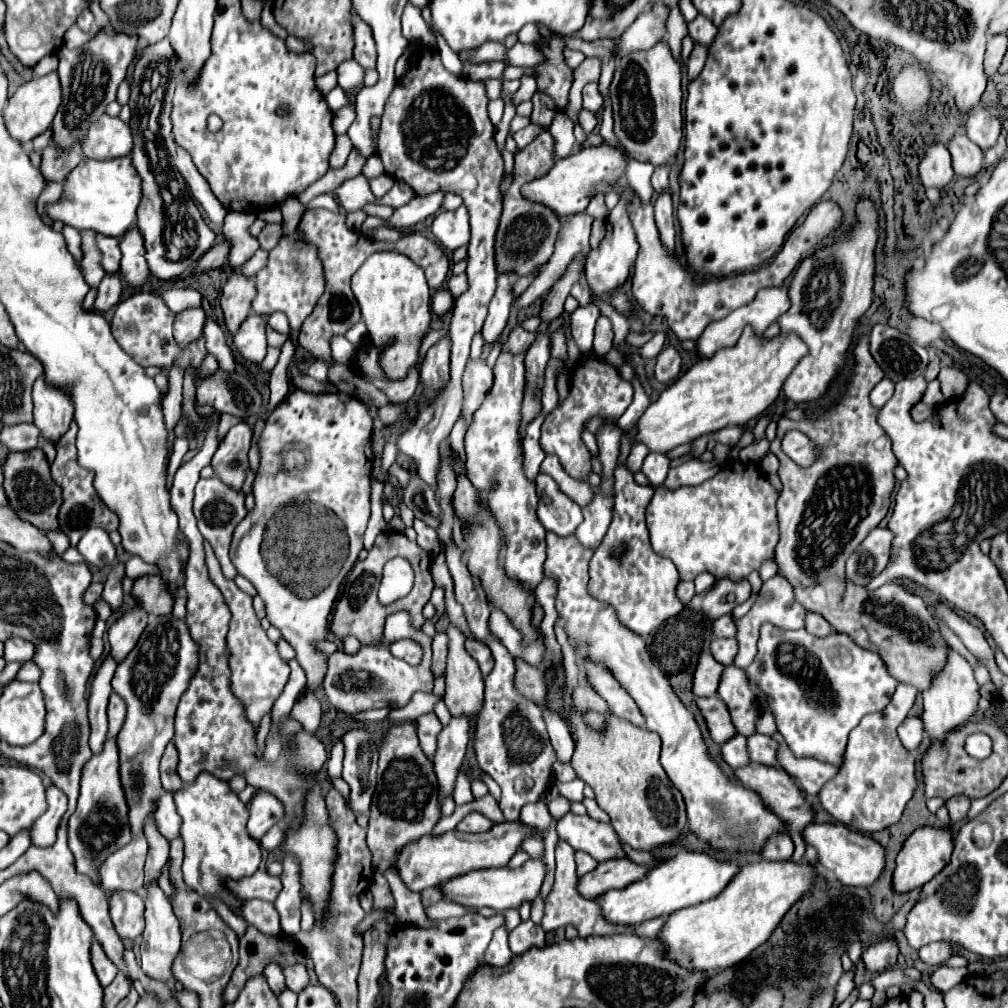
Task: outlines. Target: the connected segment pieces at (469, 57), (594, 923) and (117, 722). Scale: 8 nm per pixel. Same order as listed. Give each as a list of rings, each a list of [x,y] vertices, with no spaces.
[[[484,43],[476,51],[462,51],[458,53],[460,61],[468,63],[486,63],[486,61],[504,61],[506,47],[504,43]]]
[[[558,841],[558,845],[556,845],[556,879],[554,879],[550,895],[544,899],[544,917],[540,921],[540,927],[544,927],[544,931],[554,931],[554,929],[566,927],[566,925],[574,925],[578,929],[580,937],[614,935],[614,933],[632,931],[632,927],[608,923],[602,917],[596,901],[588,901],[576,891],[576,881],[578,881],[578,875],[576,875],[576,863],[574,863],[574,849],[566,841]]]
[[[112,693],[108,703],[108,735],[110,737],[116,737],[120,733],[124,717],[126,717],[126,705],[116,693]]]

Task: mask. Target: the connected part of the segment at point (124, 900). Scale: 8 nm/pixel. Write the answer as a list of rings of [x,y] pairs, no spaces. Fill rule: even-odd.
[[[114,891],[108,897],[110,919],[122,939],[134,939],[144,931],[144,901],[134,891]]]

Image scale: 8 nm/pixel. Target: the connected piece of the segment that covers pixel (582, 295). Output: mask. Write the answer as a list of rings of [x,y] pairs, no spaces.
[[[580,277],[580,283],[570,291],[570,295],[580,303],[580,305],[588,305],[590,303],[590,287],[586,283],[586,277]]]

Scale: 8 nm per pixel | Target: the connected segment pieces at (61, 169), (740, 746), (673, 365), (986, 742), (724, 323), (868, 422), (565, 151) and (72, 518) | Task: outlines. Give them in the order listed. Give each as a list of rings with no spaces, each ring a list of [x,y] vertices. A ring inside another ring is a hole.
[[[50,143],[44,151],[42,151],[42,165],[40,165],[40,173],[50,179],[50,181],[64,181],[64,177],[72,171],[72,167],[76,167],[82,161],[82,155],[76,149],[62,149],[56,147],[54,143]]]
[[[736,735],[730,741],[726,741],[722,745],[722,755],[724,755],[724,761],[732,769],[746,767],[746,765],[752,763],[750,761],[750,755],[748,755],[748,745],[746,745],[746,737],[744,735]]]
[[[666,347],[660,351],[660,355],[656,357],[656,381],[660,383],[672,383],[678,373],[680,373],[680,355],[674,347]]]
[[[974,733],[974,735],[970,735],[968,741],[966,741],[966,751],[968,751],[972,757],[976,757],[976,759],[984,759],[984,757],[988,757],[990,751],[992,751],[992,741],[990,741],[990,737],[984,735],[984,733]]]
[[[786,287],[760,289],[752,303],[742,305],[736,311],[732,311],[728,317],[720,319],[720,321],[714,321],[712,325],[708,325],[704,329],[704,335],[700,335],[700,339],[696,339],[696,351],[698,351],[698,355],[702,359],[706,359],[706,357],[712,357],[722,347],[734,347],[746,327],[752,327],[754,335],[762,335],[768,329],[768,325],[774,323],[784,311],[788,311],[788,291],[786,291]]]
[[[860,337],[858,345],[854,347],[854,357],[856,357],[856,367],[850,377],[850,385],[844,391],[842,399],[838,405],[834,405],[826,413],[812,411],[808,413],[816,421],[792,421],[782,417],[778,421],[778,435],[770,445],[770,451],[776,453],[780,461],[778,475],[784,483],[784,489],[778,497],[778,527],[780,527],[780,541],[776,545],[776,563],[780,573],[792,583],[796,601],[806,609],[820,613],[836,631],[842,631],[856,639],[856,643],[868,651],[878,653],[890,675],[896,677],[902,683],[914,685],[918,691],[926,691],[932,683],[932,679],[942,671],[946,659],[948,659],[948,649],[950,645],[944,641],[940,627],[934,619],[934,615],[928,611],[926,603],[922,597],[908,593],[896,583],[886,583],[884,587],[868,593],[864,587],[854,587],[846,583],[844,577],[844,563],[846,559],[854,553],[854,549],[866,539],[866,535],[886,517],[890,509],[890,497],[896,485],[894,477],[894,467],[898,465],[898,459],[892,451],[890,437],[878,427],[878,409],[870,405],[870,391],[872,387],[884,377],[876,361],[872,359],[868,351],[868,337]],[[798,429],[804,435],[812,439],[812,443],[818,449],[818,457],[812,463],[812,467],[800,467],[798,463],[792,463],[788,455],[780,449],[780,443],[786,435],[786,431]]]
[[[558,111],[552,119],[552,125],[550,125],[550,133],[552,137],[556,139],[556,147],[554,147],[554,157],[556,159],[562,159],[562,157],[568,157],[574,149],[574,133],[572,133],[572,119],[564,113],[564,111]]]
[[[72,421],[70,429],[66,431],[66,435],[60,437],[60,443],[56,443],[56,459],[50,463],[52,477],[64,491],[64,503],[62,503],[62,509],[60,509],[60,515],[58,515],[60,531],[64,531],[68,535],[72,547],[76,547],[76,543],[80,541],[80,537],[86,531],[86,527],[102,527],[106,531],[116,531],[118,523],[120,523],[116,519],[116,515],[112,515],[112,511],[108,511],[108,507],[104,507],[104,503],[100,503],[100,497],[96,495],[96,489],[92,485],[92,481],[94,481],[92,471],[88,471],[88,469],[78,465],[76,447],[74,447],[76,431],[78,431],[78,427]]]

